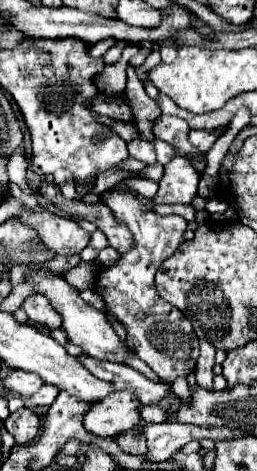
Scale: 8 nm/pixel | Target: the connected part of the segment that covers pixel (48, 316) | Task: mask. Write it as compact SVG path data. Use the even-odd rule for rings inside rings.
M32 294L30 298L26 298L22 308L24 308L24 312L28 314L28 318L33 323L44 324L51 330L61 327L62 318L60 318L60 314L56 314L52 310L50 302L42 294Z

